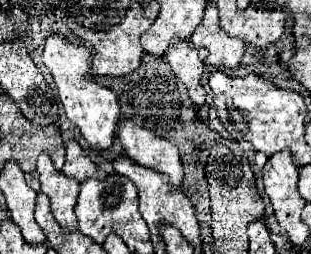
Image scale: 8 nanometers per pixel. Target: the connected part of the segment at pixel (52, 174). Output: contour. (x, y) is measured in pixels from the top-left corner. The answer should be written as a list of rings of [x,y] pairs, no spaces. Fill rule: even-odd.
[[[45,153],[39,155],[37,171],[41,175],[41,189],[51,199],[51,211],[53,211],[57,223],[67,227],[69,231],[77,229],[77,219],[73,213],[73,207],[75,207],[77,195],[79,195],[79,181],[57,171],[53,167],[51,157]]]

